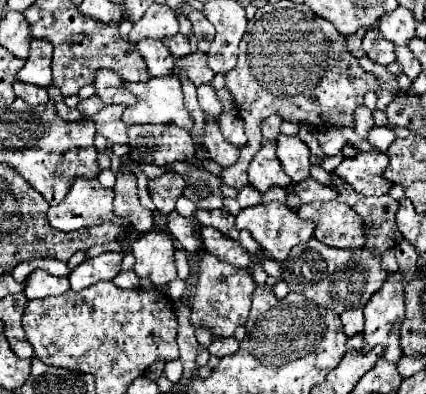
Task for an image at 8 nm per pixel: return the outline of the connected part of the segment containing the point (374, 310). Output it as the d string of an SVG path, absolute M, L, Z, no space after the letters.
M391 274L383 288L371 296L363 308L365 312L365 350L377 344L385 346L385 360L399 362L403 352L399 350L399 324L405 316L403 276Z

